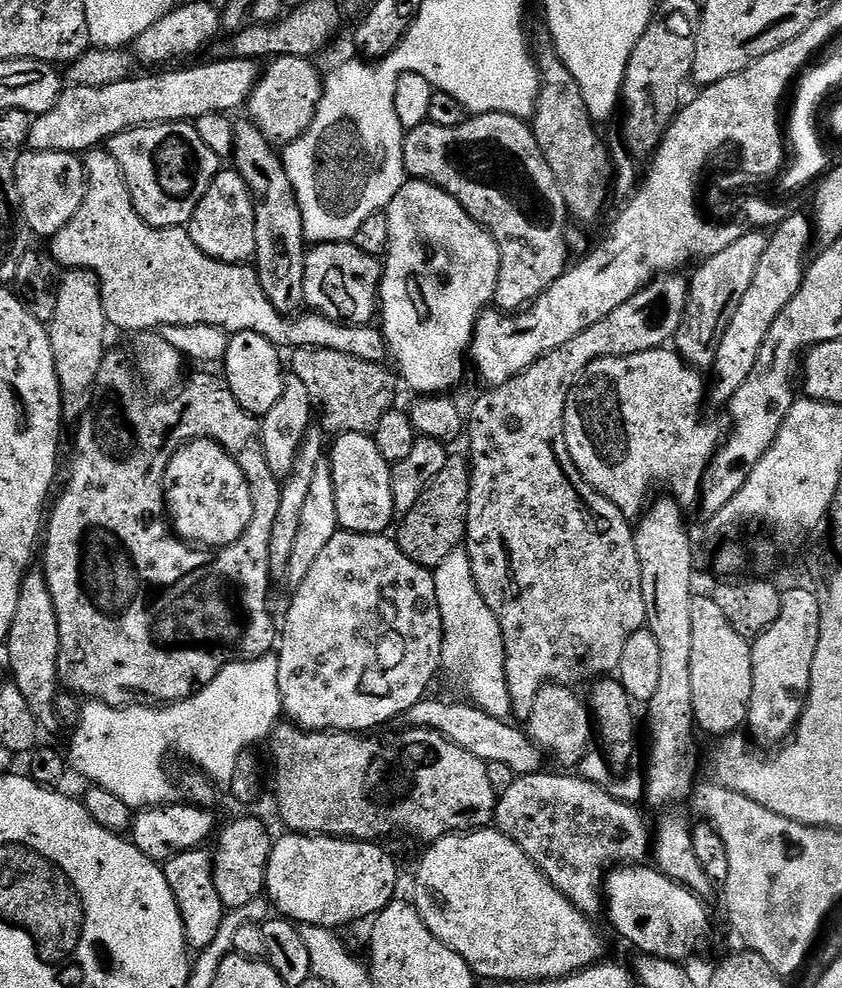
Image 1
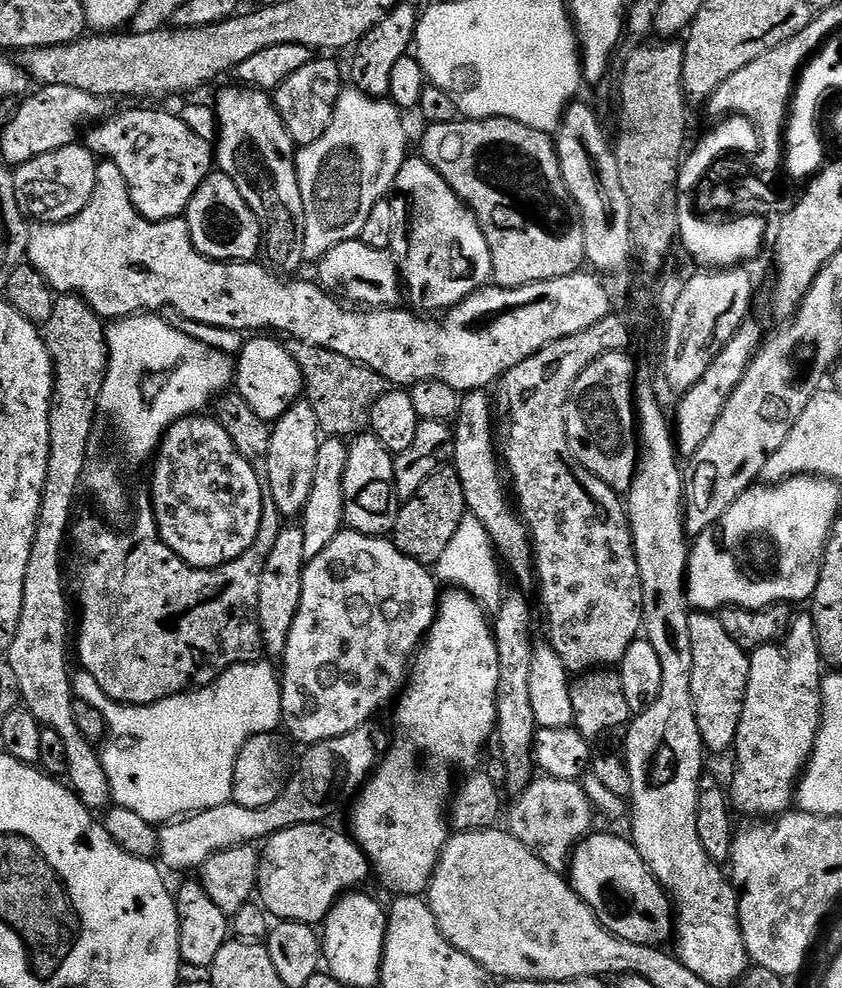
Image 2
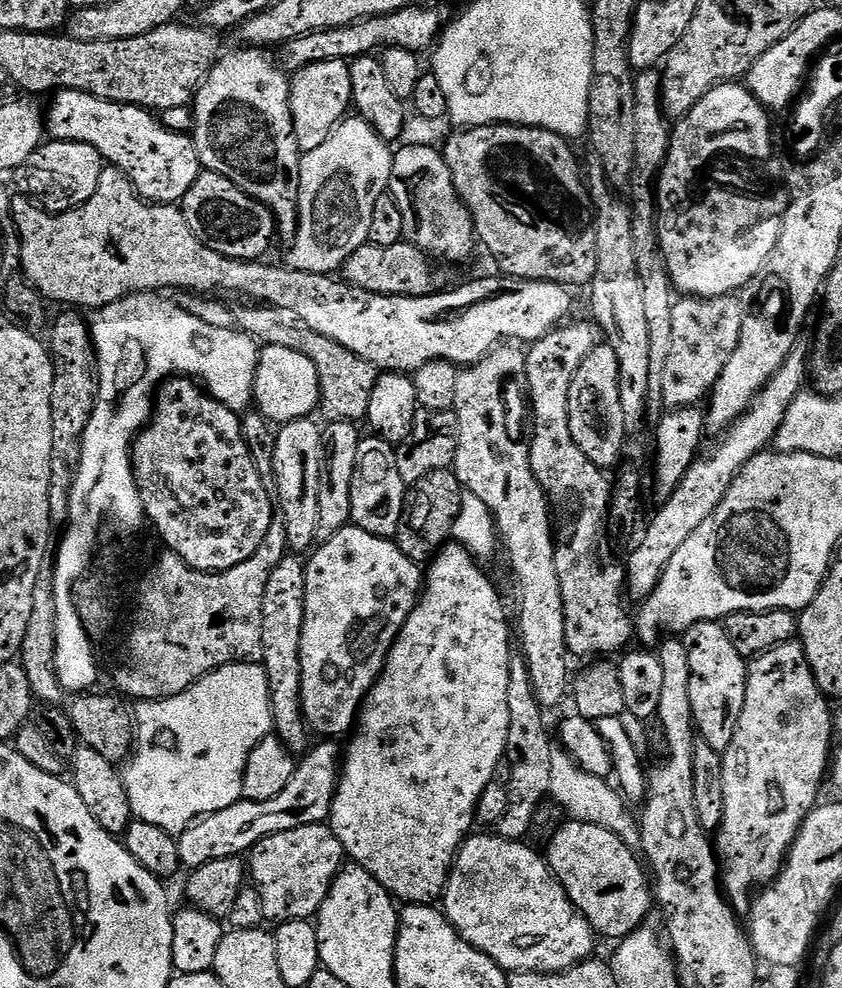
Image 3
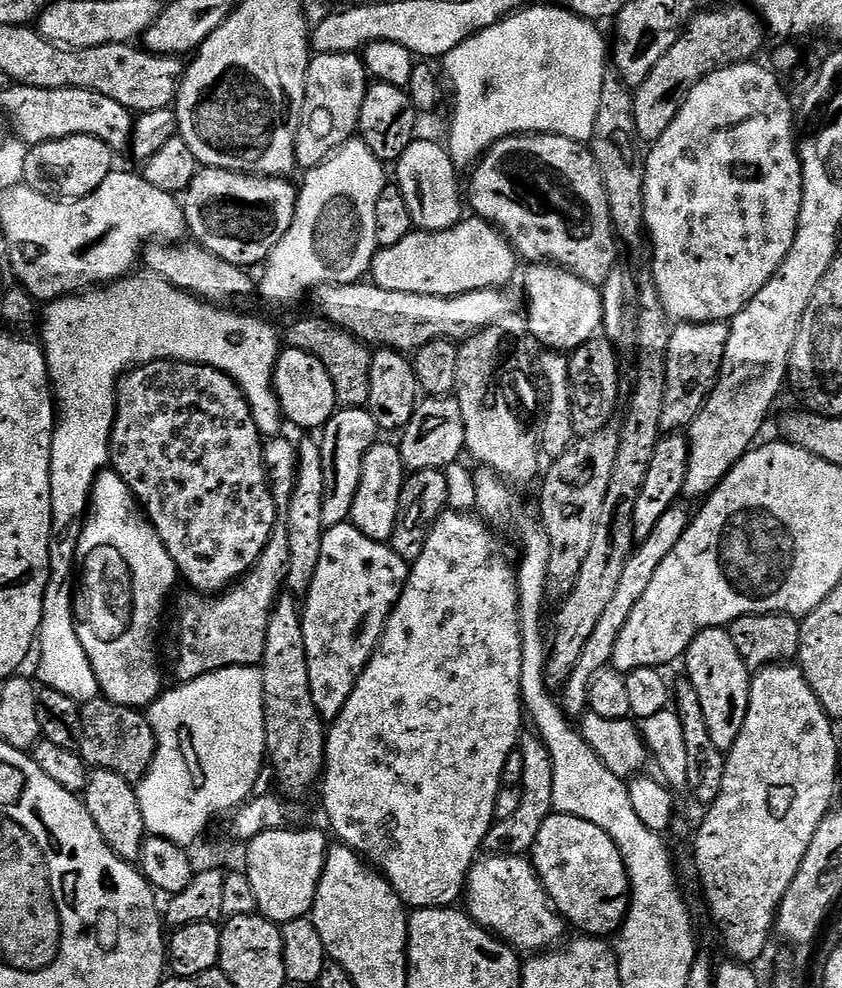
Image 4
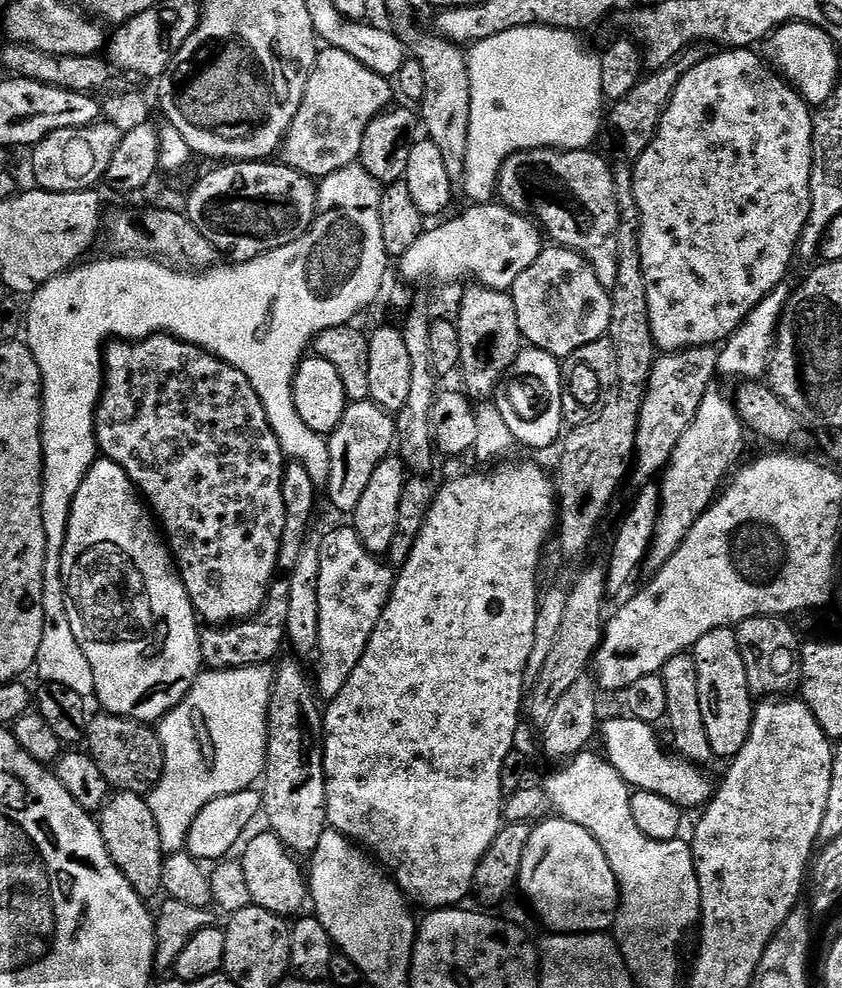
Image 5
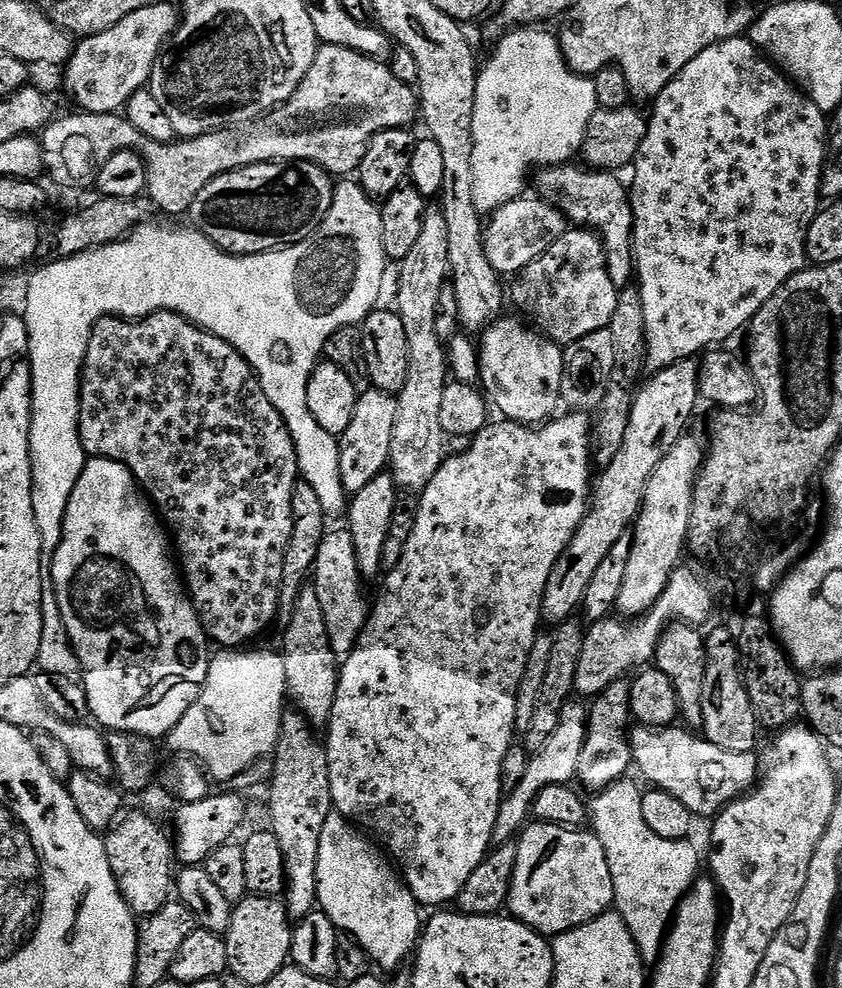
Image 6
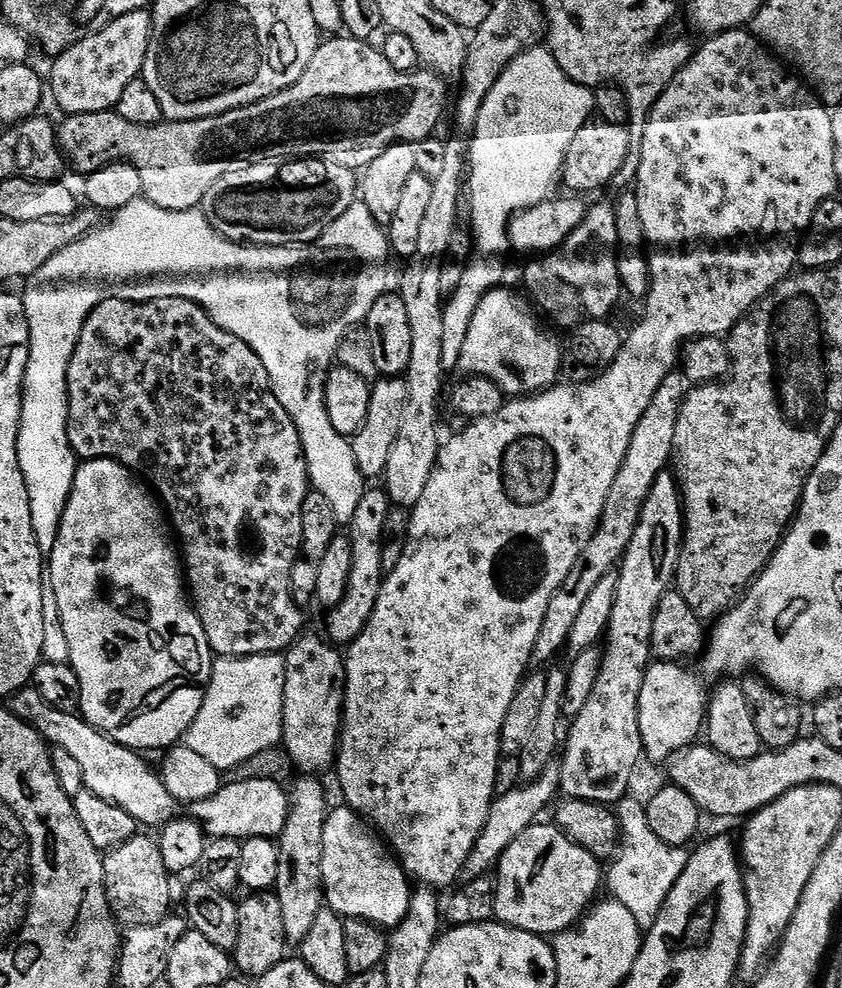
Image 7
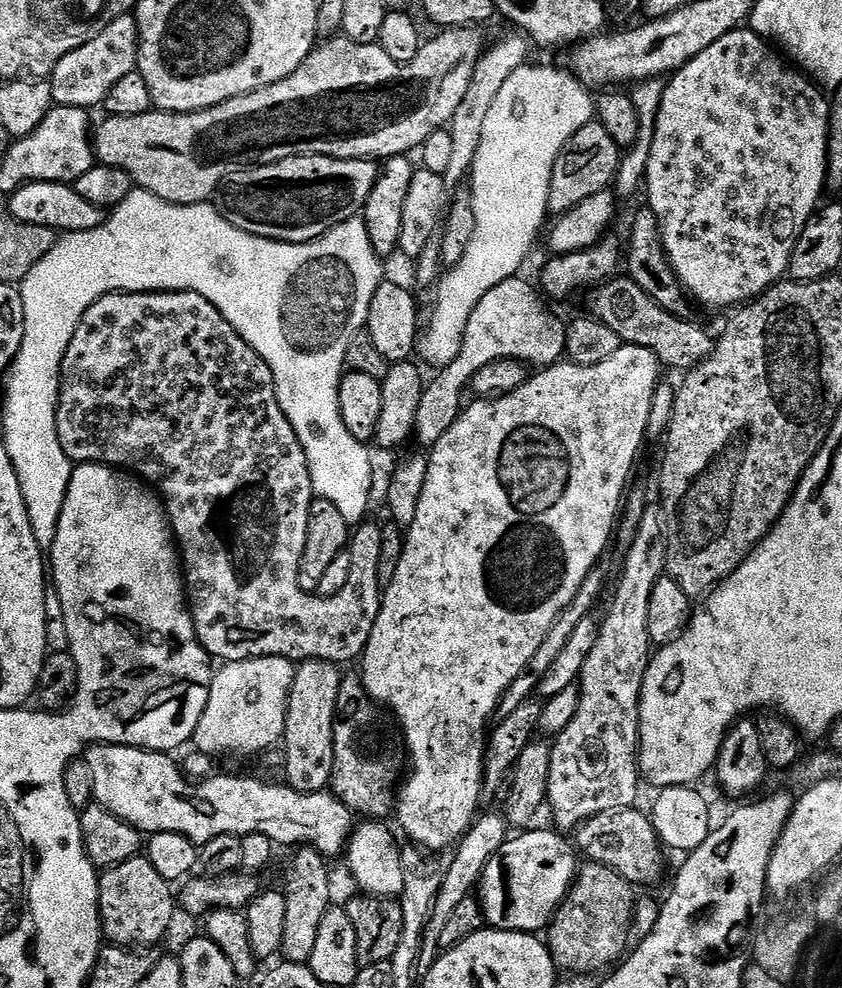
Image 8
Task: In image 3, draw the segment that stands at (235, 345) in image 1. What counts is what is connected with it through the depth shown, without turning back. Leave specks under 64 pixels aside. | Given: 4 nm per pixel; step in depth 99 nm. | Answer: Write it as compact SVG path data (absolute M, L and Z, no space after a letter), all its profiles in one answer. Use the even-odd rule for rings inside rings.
M264 346L260 348L260 361L256 367L255 407L261 416L273 425L289 424L295 420L306 420L320 407L320 375L318 366L298 354L298 350L286 350L286 346Z

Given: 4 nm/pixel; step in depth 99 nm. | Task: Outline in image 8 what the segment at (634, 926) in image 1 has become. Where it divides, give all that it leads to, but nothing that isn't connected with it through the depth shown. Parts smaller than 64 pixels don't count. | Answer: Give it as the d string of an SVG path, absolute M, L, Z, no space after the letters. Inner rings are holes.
M524 830L504 841L498 854L486 862L486 870L478 885L478 899L484 911L484 922L489 929L502 932L530 932L540 934L552 923L552 915L560 908L560 903L568 896L572 881L578 871L578 856L559 831L536 832Z

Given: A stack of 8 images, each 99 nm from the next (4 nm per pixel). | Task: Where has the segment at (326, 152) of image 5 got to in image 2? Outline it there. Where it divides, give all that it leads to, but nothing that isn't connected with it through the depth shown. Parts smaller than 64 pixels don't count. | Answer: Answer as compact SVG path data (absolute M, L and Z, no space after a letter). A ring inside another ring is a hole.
M314 58L302 66L302 70L290 74L286 82L282 82L282 86L274 93L274 103L293 144L303 146L322 138L326 126L330 126L341 91L339 66L332 60L320 58Z

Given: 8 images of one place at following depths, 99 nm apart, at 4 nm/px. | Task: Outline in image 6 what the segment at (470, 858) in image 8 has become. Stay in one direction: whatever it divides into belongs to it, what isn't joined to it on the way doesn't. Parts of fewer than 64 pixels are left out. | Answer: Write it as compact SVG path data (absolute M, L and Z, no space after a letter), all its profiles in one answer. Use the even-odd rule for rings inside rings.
M573 698L562 706L560 721L558 727L554 729L554 734L550 734L550 738L546 738L546 746L542 746L542 750L538 750L531 757L532 761L525 766L520 781L512 788L512 793L509 796L507 793L501 799L498 822L494 822L493 845L506 844L513 838L519 837L532 816L534 798L538 798L542 790L555 784L568 786L576 780L578 762L582 759L582 746L586 746L589 711L589 705L580 698Z

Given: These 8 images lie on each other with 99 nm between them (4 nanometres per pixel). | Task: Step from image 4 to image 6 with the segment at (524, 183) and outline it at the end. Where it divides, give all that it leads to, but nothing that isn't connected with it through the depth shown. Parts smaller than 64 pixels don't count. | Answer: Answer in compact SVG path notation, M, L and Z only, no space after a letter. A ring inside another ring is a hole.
M575 163L558 164L539 169L536 176L535 195L554 206L573 225L583 226L597 233L604 244L606 266L609 278L618 289L627 288L634 280L634 257L632 255L632 197L629 189L614 172L575 168Z

